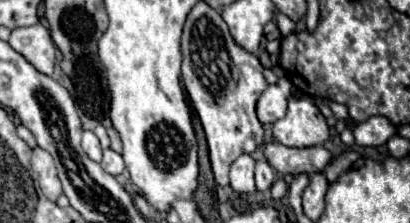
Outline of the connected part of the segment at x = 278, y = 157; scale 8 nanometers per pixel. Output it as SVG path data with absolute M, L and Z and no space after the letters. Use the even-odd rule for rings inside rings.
M271 142L263 146L263 158L275 168L279 174L315 174L323 172L327 162L331 160L331 154L323 146L311 146L311 148L287 148L279 142Z

